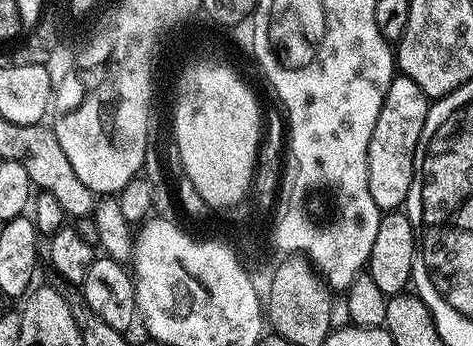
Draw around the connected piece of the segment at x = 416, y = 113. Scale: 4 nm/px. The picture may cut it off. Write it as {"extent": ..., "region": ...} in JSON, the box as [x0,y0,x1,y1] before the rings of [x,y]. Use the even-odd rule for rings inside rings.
{"extent":[368,76,429,212],"region":[[[403,76],[393,77],[368,145],[368,187],[374,204],[382,212],[399,211],[408,201],[414,176],[416,145],[426,124],[429,105],[429,98],[422,88],[418,88],[418,84],[414,84],[414,80]]]}

